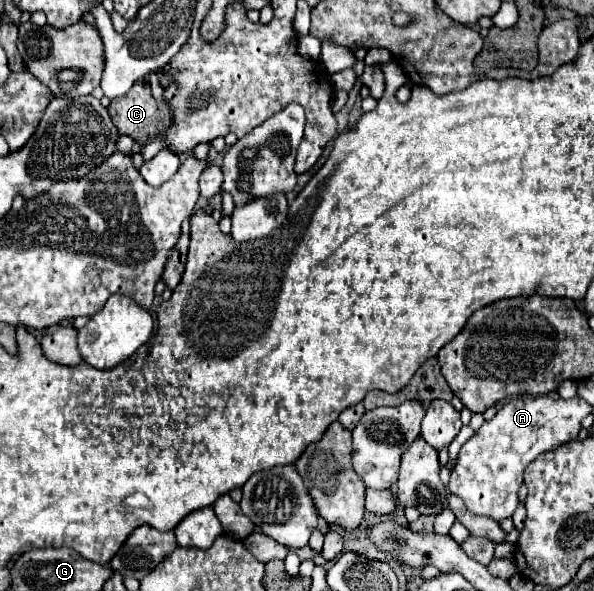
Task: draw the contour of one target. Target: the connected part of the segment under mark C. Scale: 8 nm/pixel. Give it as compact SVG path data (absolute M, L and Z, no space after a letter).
M135 82L123 98L111 100L107 110L119 132L131 136L141 148L171 126L167 104L163 104L161 116L161 106L153 100L147 82Z

